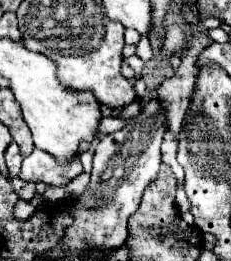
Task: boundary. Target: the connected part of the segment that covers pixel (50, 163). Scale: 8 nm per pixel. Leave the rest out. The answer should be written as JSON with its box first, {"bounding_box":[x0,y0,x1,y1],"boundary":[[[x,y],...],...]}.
{"bounding_box":[19,149,83,187],"boundary":[[[35,149],[29,157],[23,159],[19,177],[23,181],[31,181],[31,183],[41,181],[49,187],[63,187],[79,173],[83,173],[81,161],[73,161],[73,165],[57,165],[57,161],[53,161],[53,157],[49,157],[49,153]]]}

